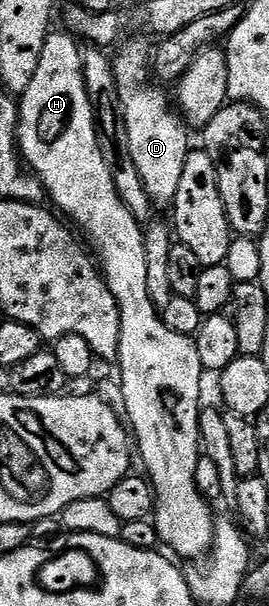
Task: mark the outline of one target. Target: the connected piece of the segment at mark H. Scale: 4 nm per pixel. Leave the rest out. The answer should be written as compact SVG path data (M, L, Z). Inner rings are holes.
M59 28L47 35L43 51L41 52L41 64L37 64L37 73L33 75L33 81L30 82L29 88L25 88L25 92L18 99L19 103L19 132L17 141L19 143L20 155L29 167L31 173L36 174L41 180L46 197L52 198L55 201L54 209L56 211L64 210L77 225L83 229L82 237L88 238L91 241L90 249L97 255L97 265L103 275L103 280L106 282L109 292L113 292L113 300L117 300L119 305L119 315L121 316L121 348L119 349L119 360L117 363L118 373L121 375L121 385L123 388L124 402L122 409L127 410L125 413L126 421L129 423L130 429L133 431L134 441L137 443L137 452L143 456L143 464L147 468L145 471L146 477L149 479L151 486L155 490L155 509L153 511L153 523L155 522L155 530L159 533L159 538L167 546L172 546L177 553L183 558L199 558L210 555L211 545L215 539L215 520L216 515L211 514L213 510L212 503L201 496L201 492L195 483L195 473L197 472L197 460L201 457L201 443L199 441L199 412L201 409L201 401L199 397L203 394L203 377L205 371L201 364L201 356L197 356L197 344L194 337L189 334L178 334L173 332L173 328L169 328L163 322L163 316L160 310L155 307L153 300L149 296L149 263L145 261L145 233L144 227L133 216L133 212L129 212L129 208L125 208L125 204L121 200L121 196L117 196L117 188L113 188L113 176L109 176L109 168L105 168L105 160L101 160L101 148L97 148L97 132L95 131L95 121L93 120L93 108L89 104L89 96L85 92L85 80L83 79L83 56L81 53L80 43L67 33L66 30Z

